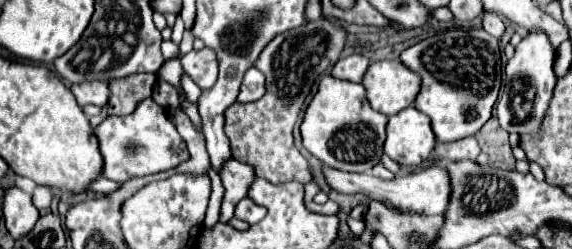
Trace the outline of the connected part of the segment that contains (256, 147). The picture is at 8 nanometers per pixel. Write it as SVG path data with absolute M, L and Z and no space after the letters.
M319 18L291 32L273 38L261 52L255 68L265 74L265 94L253 104L233 104L225 112L225 134L231 142L233 158L249 164L259 178L271 184L297 180L307 184L313 180L309 162L293 144L293 128L299 112L317 78L327 74L339 60L347 44L347 28L331 18Z

